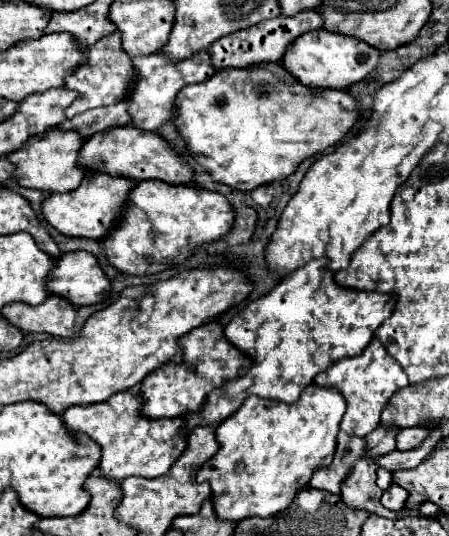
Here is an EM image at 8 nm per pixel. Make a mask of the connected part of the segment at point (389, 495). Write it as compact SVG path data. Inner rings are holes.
M391 484L391 488L387 488L381 496L381 504L393 512L399 512L403 506L405 506L405 500L407 500L407 490L397 486L397 484Z

